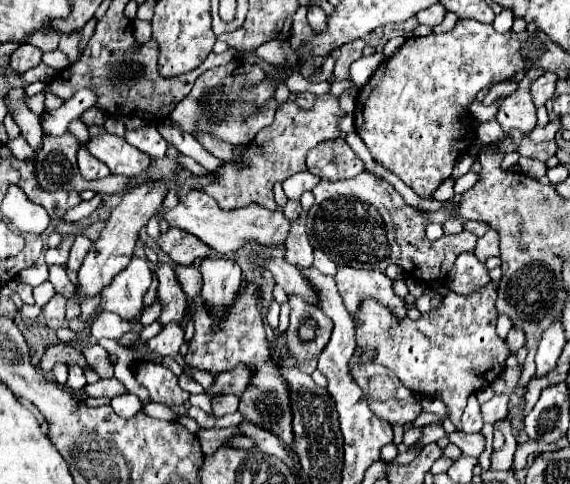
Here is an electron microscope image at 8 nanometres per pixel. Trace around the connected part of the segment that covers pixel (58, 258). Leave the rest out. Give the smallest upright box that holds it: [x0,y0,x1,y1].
[46,235,74,267]

